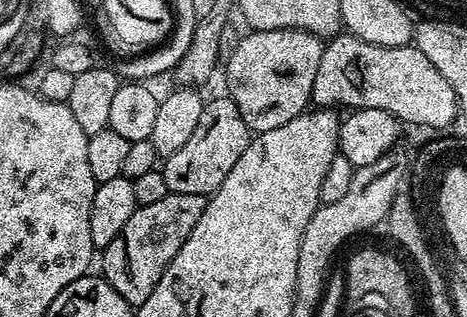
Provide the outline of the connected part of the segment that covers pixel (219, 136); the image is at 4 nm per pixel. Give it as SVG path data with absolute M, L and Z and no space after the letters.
M228 97L203 102L200 122L192 137L177 153L165 156L160 170L164 181L168 181L171 195L192 193L193 195L213 195L220 185L224 185L224 177L232 173L232 165L240 161L240 153L250 144L252 133L244 125L244 117L240 117L240 109Z

